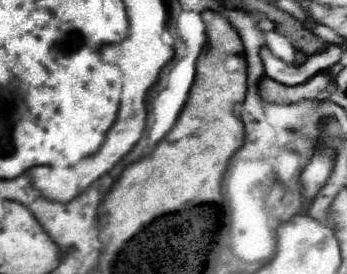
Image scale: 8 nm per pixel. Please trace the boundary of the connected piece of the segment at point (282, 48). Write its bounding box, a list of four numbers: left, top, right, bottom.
[265,31,295,63]

